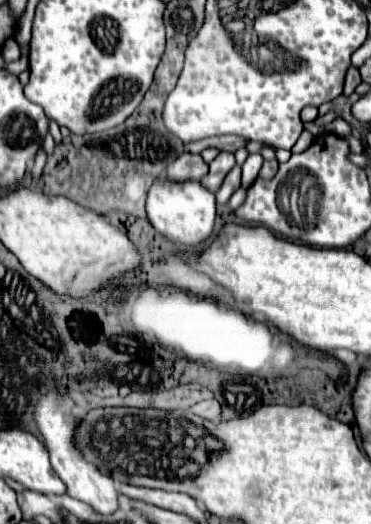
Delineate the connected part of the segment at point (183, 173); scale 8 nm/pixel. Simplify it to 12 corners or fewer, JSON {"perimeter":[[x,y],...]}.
{"perimeter":[[184,153],[166,169],[174,181],[200,181],[208,171],[200,155]]}

